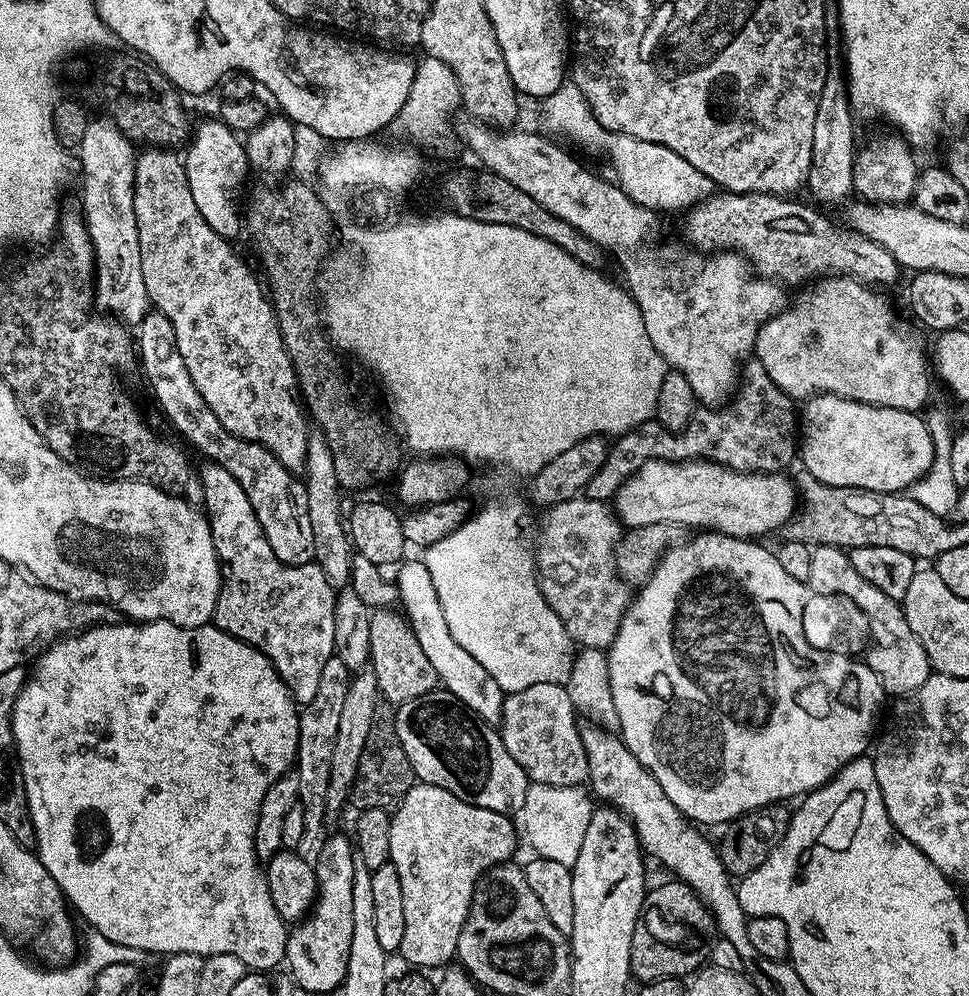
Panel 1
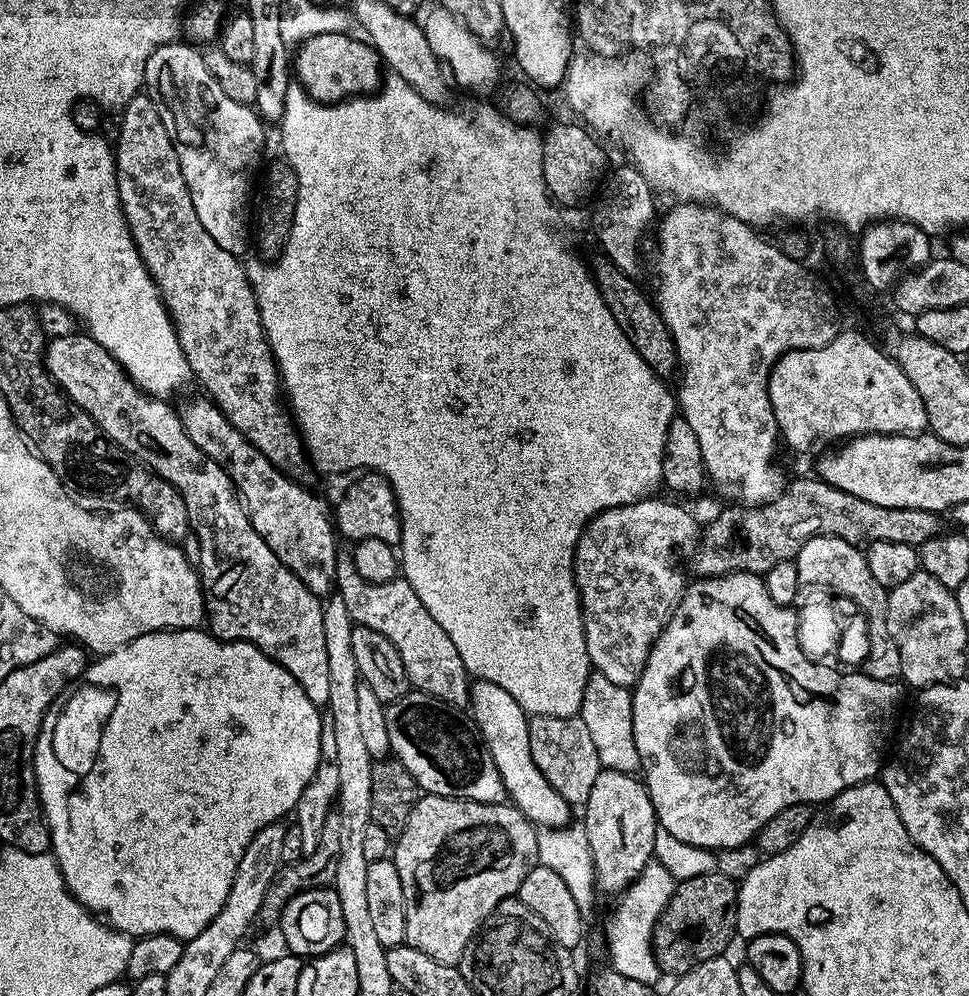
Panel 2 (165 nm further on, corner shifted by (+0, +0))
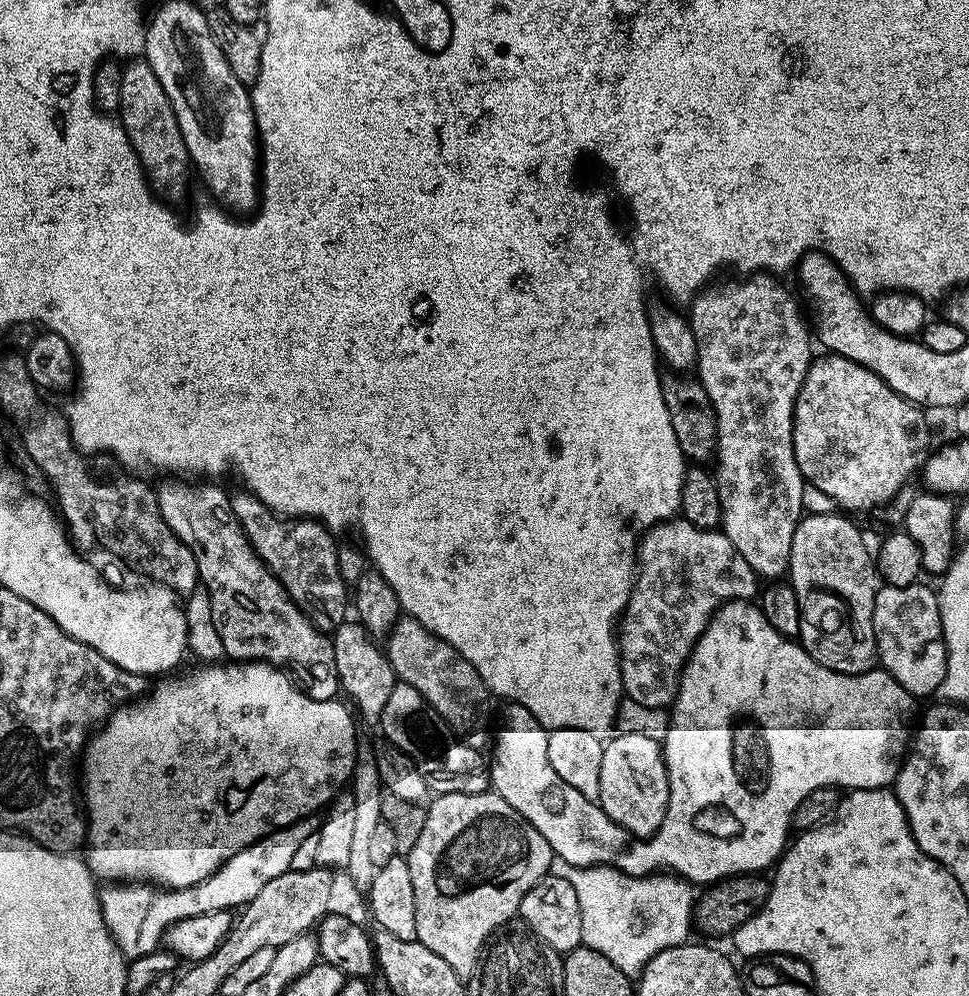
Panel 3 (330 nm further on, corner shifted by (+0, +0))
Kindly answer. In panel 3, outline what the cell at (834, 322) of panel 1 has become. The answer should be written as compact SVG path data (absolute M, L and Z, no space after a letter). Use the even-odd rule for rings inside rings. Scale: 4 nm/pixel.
M820 354L812 361L804 384L800 387L800 393L794 406L794 418L792 419L792 441L794 442L794 458L798 462L798 470L804 475L805 481L812 484L824 496L829 496L836 504L841 504L843 511L848 514L852 512L868 512L871 508L880 508L888 504L900 492L900 487L911 478L912 475L921 471L922 465L928 459L930 452L928 448L928 424L924 421L925 413L917 405L910 403L906 398L899 396L878 374L871 372L869 368L863 368L858 362L847 360L844 356L835 354Z

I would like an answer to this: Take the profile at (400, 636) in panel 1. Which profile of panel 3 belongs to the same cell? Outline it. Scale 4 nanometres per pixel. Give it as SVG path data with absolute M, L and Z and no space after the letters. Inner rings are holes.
M359 622L339 624L336 631L331 633L330 639L334 646L334 666L340 679L340 692L349 696L347 699L359 719L361 716L366 723L375 725L382 710L386 710L390 690L394 690L398 683L396 671L390 666L385 651L374 644L376 642L373 637Z

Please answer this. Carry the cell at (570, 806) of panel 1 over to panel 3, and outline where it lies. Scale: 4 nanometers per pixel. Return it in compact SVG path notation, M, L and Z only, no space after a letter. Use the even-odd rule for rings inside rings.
M559 858L553 859L550 872L566 878L578 894L583 947L598 950L629 978L643 972L654 954L689 939L688 927L694 924L694 888L675 874L631 876L603 866L579 868Z

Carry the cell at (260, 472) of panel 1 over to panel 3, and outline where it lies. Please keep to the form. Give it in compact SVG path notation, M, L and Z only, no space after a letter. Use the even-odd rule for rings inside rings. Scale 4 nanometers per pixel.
M247 490L232 492L232 512L242 526L252 549L278 578L292 601L304 611L308 621L325 634L336 631L350 612L350 592L338 572L338 540L318 520L285 518L271 512Z

